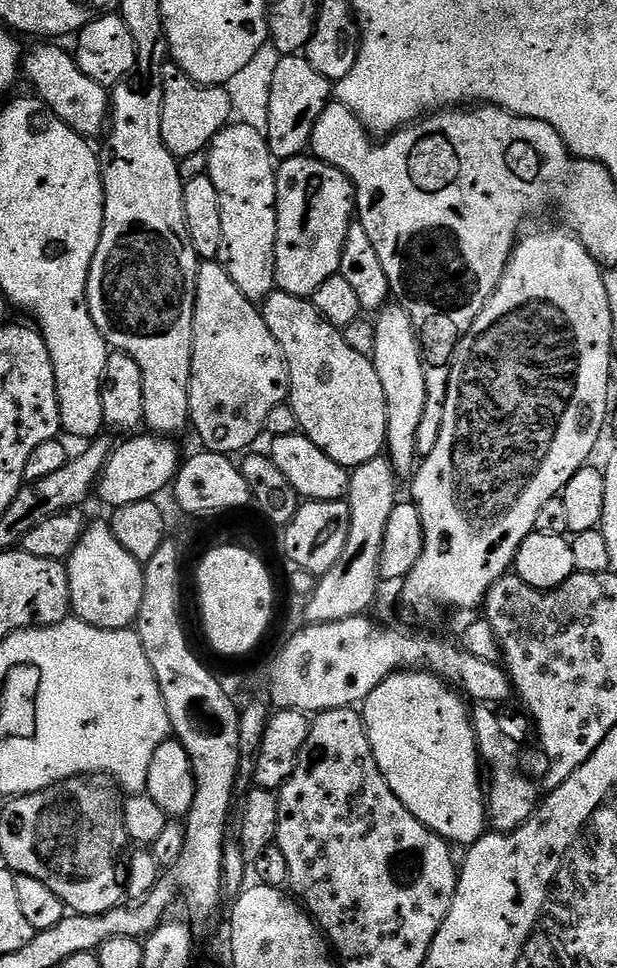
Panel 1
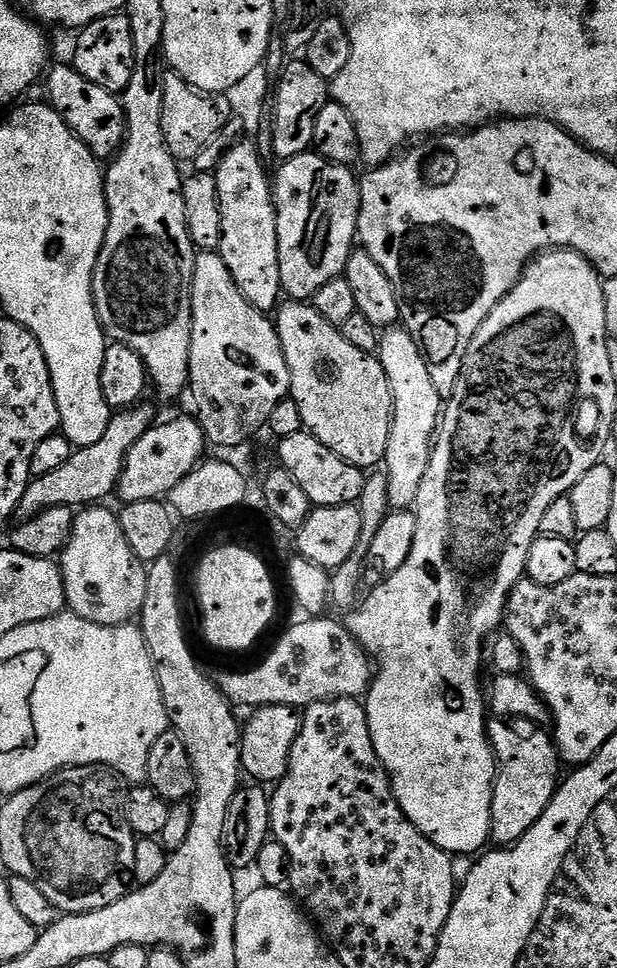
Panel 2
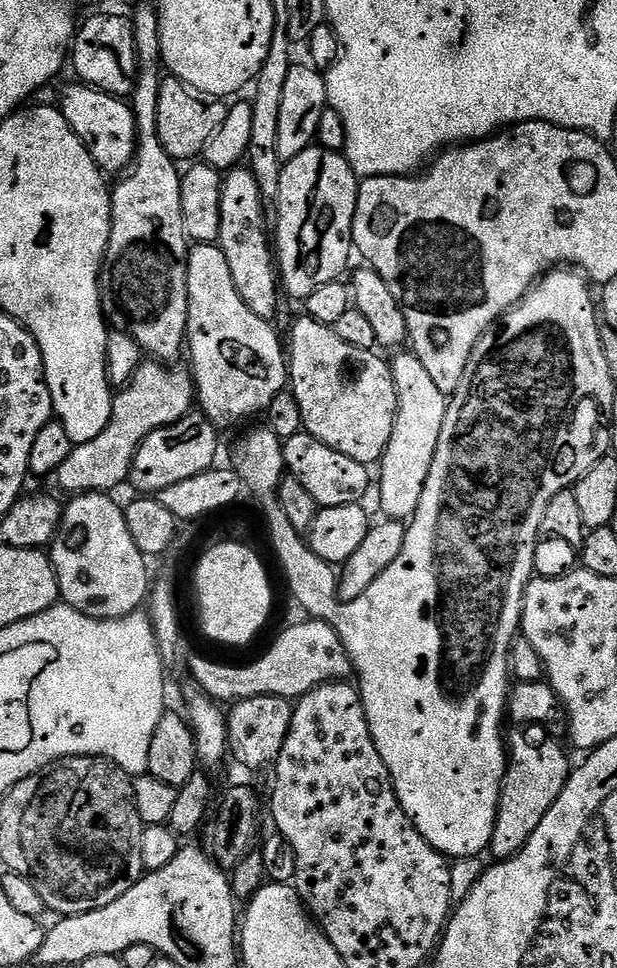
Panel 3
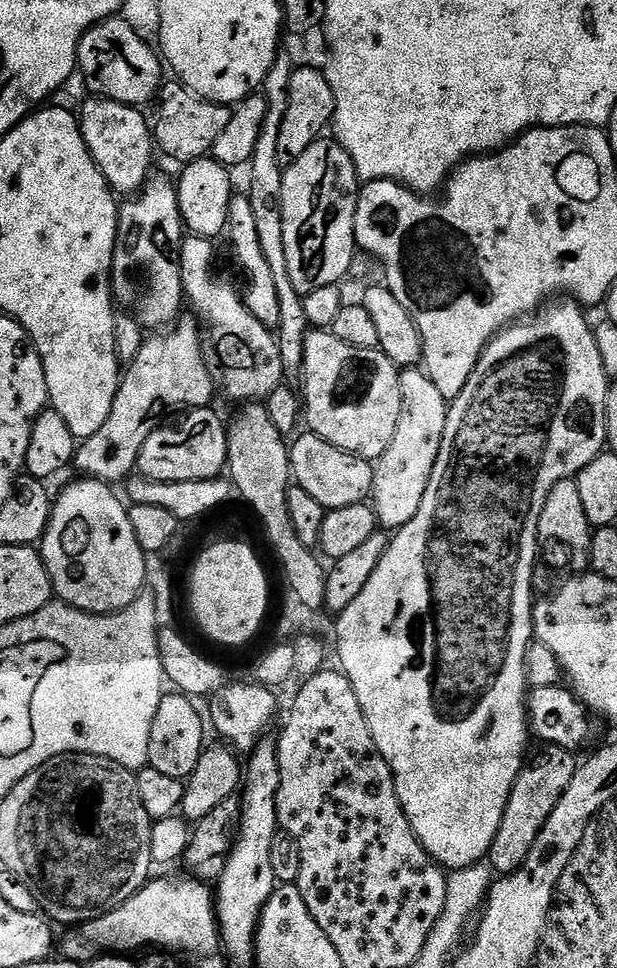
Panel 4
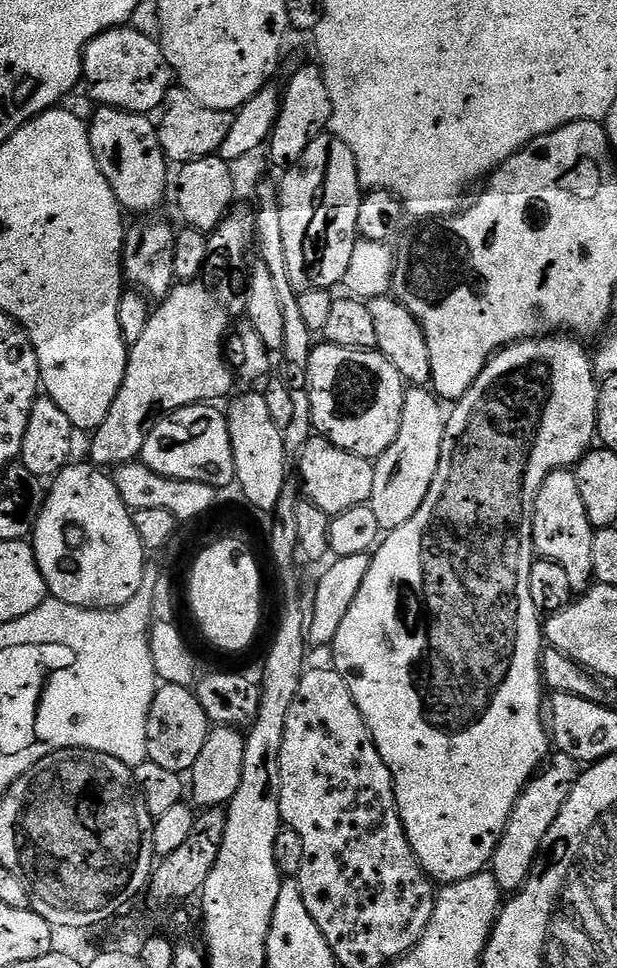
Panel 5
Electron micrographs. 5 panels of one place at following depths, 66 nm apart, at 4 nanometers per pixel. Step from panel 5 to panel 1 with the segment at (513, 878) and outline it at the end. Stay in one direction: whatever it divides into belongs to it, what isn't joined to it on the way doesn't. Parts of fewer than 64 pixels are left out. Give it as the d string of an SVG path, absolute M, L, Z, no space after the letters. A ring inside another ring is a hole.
M476 704L471 709L472 725L476 735L476 748L480 751L480 759L487 767L488 764L492 767L492 785L487 785L486 788L487 823L490 825L492 832L513 832L521 828L536 813L538 807L537 785L521 771L522 745L520 746L519 730L512 724L504 724L500 712L499 707L491 704Z

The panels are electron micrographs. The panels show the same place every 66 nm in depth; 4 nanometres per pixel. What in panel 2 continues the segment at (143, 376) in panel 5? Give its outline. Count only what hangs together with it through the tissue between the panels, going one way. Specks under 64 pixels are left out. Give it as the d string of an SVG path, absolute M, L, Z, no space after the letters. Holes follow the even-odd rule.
M148 402L117 411L110 418L110 426L106 426L106 434L102 434L102 438L94 442L94 446L75 449L70 462L58 466L58 470L53 470L50 474L42 474L28 481L26 494L22 494L16 507L15 519L17 521L29 520L37 516L39 512L57 506L80 510L85 506L96 506L107 501L104 499L108 495L110 497L113 495L134 442L138 442L138 438L142 438L146 430L153 428L154 421L157 419L155 416L156 412L148 405Z

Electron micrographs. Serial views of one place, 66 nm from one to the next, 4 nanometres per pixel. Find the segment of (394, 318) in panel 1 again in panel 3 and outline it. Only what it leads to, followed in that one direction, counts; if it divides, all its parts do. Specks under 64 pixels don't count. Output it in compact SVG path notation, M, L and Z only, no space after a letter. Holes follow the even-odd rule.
M404 350L393 356L396 357L391 357L390 363L396 387L396 421L388 449L384 451L384 459L378 464L378 484L380 480L380 508L384 511L383 515L404 522L418 510L418 502L434 462L438 438L442 434L442 422L446 422L449 397L438 390L434 378L430 378L426 366L418 362L415 352Z

